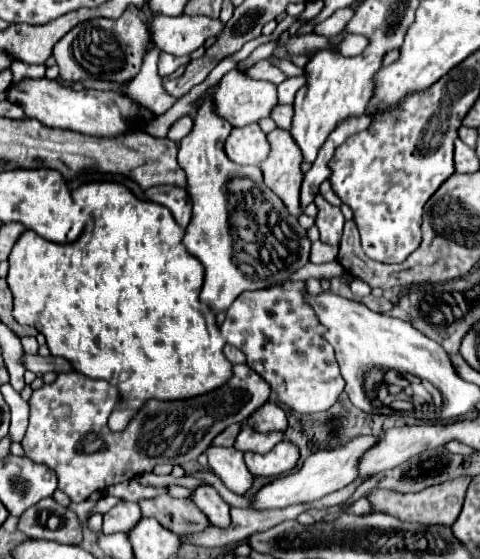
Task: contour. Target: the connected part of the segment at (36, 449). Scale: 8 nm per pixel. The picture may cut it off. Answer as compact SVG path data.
M238 364L232 368L232 378L218 386L212 392L206 392L202 396L184 398L184 400L148 400L130 420L130 424L122 432L112 432L108 428L108 416L114 412L114 408L122 402L122 396L118 388L108 384L106 380L94 380L88 376L80 376L78 372L58 374L52 384L44 384L42 388L32 392L30 404L30 426L26 430L26 436L22 440L24 454L38 462L50 466L58 476L58 488L72 500L72 502L84 502L94 492L102 492L112 484L132 480L134 476L140 476L142 472L152 472L158 464L186 464L196 460L210 444L212 440L230 424L246 420L250 412L258 410L266 400L270 398L270 386L254 374L246 364Z

